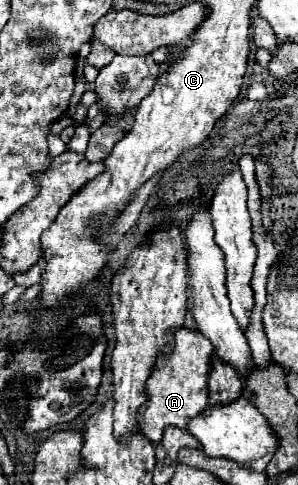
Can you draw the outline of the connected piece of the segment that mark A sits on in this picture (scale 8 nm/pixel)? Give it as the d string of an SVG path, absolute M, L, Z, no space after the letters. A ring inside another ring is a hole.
M180 328L174 332L174 352L170 356L160 356L156 368L148 380L150 400L146 410L138 416L140 432L152 442L158 444L162 440L166 426L176 426L186 430L188 420L194 414L200 414L208 406L208 374L214 356L214 346L200 332L192 332Z

